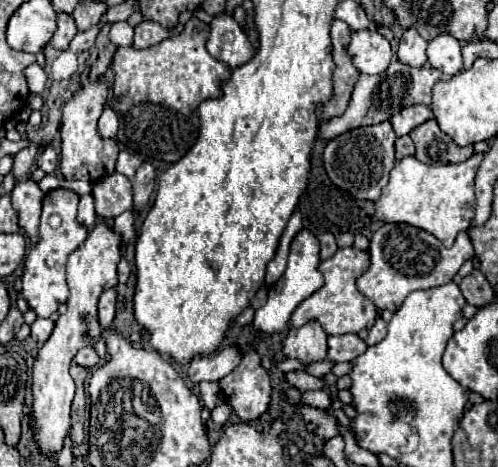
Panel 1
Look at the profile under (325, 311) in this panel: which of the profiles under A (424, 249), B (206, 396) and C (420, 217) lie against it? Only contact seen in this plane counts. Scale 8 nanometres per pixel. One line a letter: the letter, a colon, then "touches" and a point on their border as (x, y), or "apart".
A: touches (358, 288)
B: apart
C: apart

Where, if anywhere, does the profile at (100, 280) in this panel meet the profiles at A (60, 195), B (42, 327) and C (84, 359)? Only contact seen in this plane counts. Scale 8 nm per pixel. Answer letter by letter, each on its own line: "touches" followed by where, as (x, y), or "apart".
A: touches (65, 266)
B: touches (49, 335)
C: touches (79, 349)

